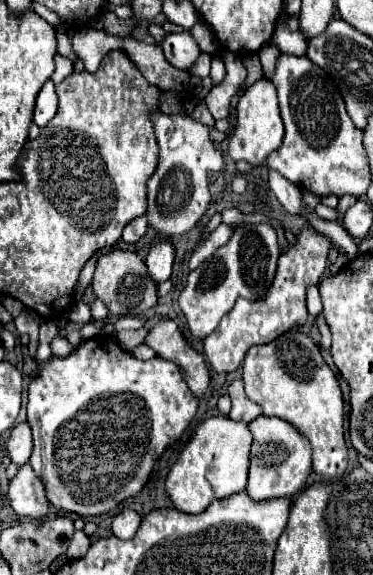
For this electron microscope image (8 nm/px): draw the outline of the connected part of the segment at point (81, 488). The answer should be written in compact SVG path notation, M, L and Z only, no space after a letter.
M98 334L98 336L92 336L92 338L84 340L72 354L54 356L30 380L30 386L28 386L28 424L32 426L32 436L34 436L34 450L32 450L32 456L30 456L30 466L42 478L50 504L54 504L60 510L74 512L78 516L100 516L100 514L106 514L106 512L114 510L124 500L128 500L132 496L138 496L142 492L142 488L146 486L146 482L148 482L148 478L154 470L156 460L164 454L164 450L168 446L172 446L182 436L182 432L188 428L188 424L192 422L196 412L198 412L198 398L190 392L190 388L186 386L186 382L182 378L180 368L174 362L162 360L162 358L152 358L148 362L142 362L142 360L134 358L128 350L124 350L120 346L120 342L112 340L106 334Z

